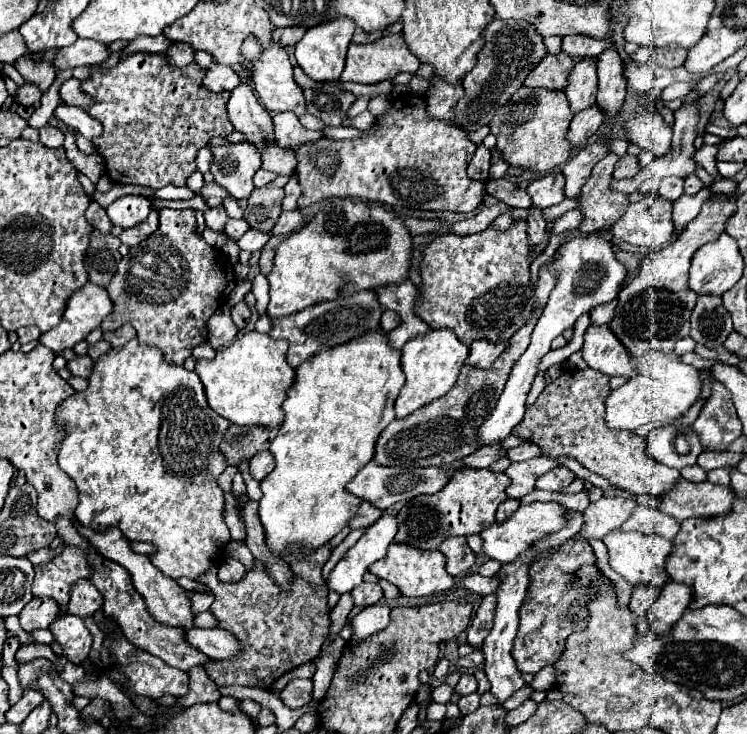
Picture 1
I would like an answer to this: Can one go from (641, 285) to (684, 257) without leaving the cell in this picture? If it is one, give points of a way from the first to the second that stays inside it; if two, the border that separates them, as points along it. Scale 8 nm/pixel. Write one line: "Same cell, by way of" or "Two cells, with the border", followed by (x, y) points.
Same cell, by way of (662, 278)

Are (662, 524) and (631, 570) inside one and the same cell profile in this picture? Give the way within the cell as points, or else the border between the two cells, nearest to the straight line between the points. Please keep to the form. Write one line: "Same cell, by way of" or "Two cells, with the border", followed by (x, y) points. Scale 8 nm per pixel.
Two cells, with the border (621, 528), (623, 531), (636, 531), (640, 534), (650, 536), (659, 535), (659, 537), (664, 537), (665, 539), (672, 540)

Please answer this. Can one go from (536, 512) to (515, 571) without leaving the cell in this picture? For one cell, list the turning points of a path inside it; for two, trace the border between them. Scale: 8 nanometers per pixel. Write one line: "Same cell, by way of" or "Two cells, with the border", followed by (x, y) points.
Two cells, with the border (502, 564), (511, 563), (513, 559), (524, 554), (526, 550), (530, 550), (542, 538), (548, 538), (550, 534), (559, 531)

